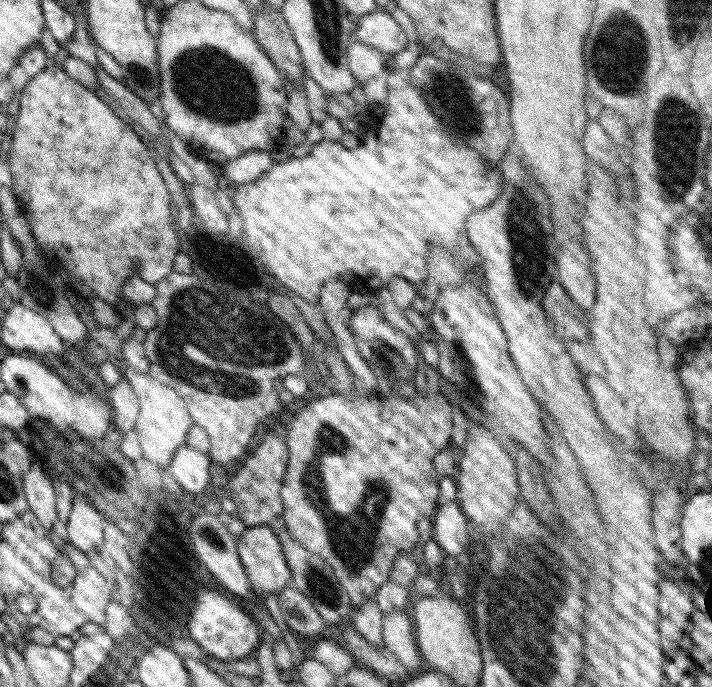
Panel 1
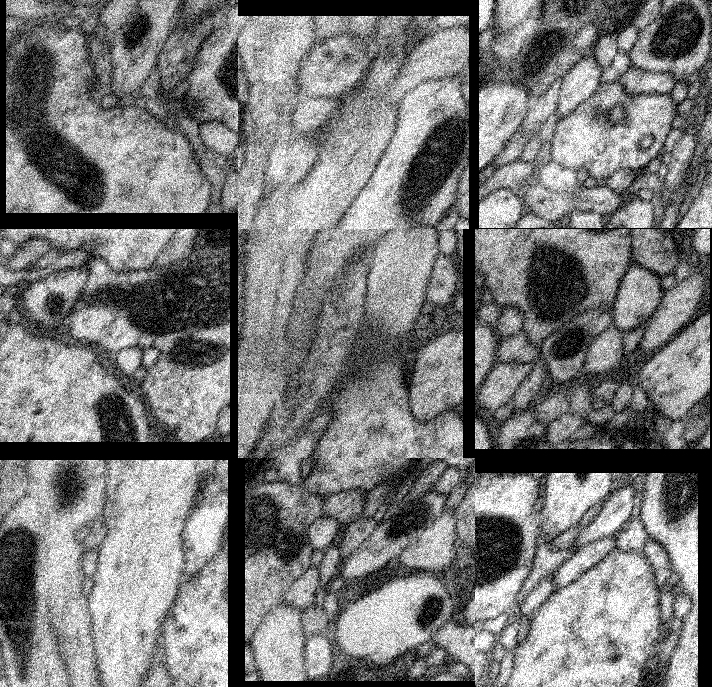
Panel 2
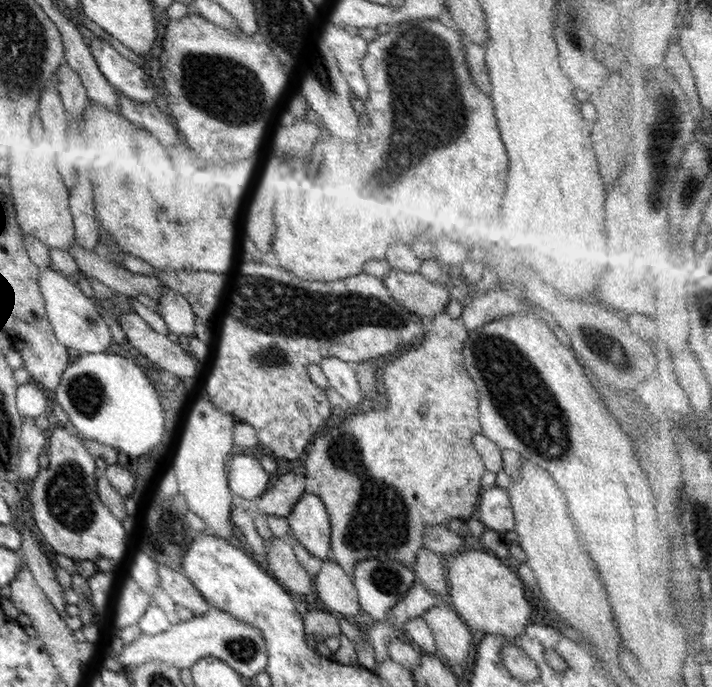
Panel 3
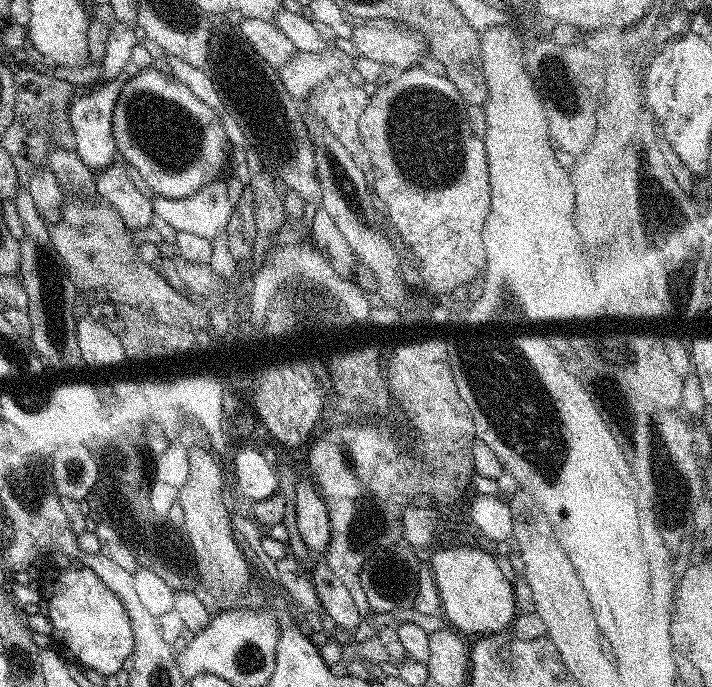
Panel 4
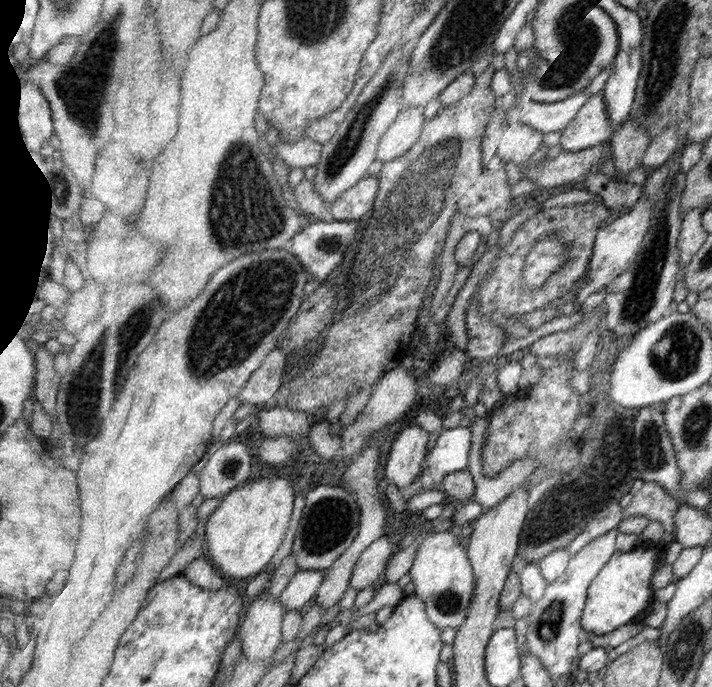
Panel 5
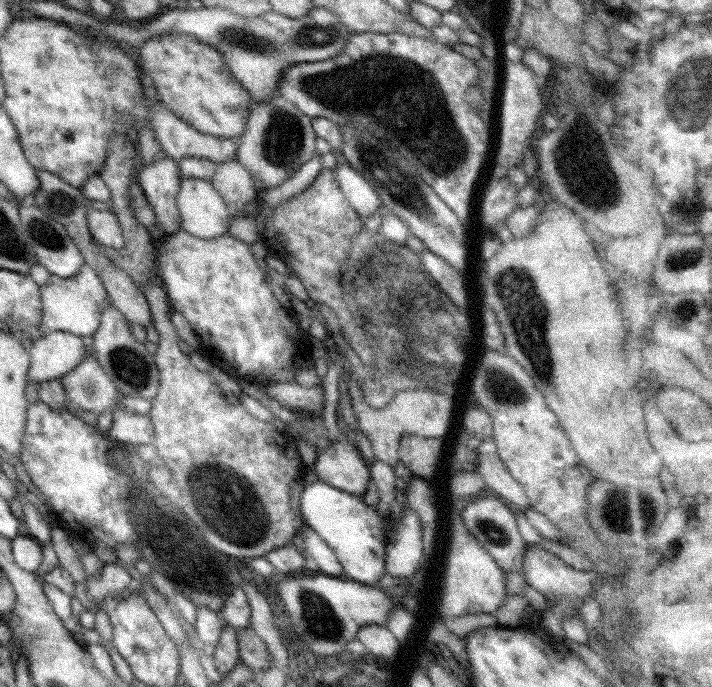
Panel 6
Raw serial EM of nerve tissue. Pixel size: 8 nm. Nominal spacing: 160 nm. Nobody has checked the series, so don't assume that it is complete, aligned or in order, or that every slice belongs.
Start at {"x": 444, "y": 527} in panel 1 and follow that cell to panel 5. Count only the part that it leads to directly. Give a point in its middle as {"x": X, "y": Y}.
{"x": 229, "y": 468}

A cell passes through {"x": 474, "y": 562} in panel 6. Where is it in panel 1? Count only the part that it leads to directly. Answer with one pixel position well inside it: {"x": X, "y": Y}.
{"x": 444, "y": 635}

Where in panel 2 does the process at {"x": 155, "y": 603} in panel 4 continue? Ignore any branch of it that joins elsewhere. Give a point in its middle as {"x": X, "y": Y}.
{"x": 583, "y": 79}

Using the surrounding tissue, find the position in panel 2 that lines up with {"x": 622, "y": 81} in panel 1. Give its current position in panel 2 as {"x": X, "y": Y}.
{"x": 72, "y": 501}

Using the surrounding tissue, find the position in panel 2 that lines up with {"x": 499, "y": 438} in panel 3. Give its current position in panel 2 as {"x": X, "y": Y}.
{"x": 442, "y": 226}

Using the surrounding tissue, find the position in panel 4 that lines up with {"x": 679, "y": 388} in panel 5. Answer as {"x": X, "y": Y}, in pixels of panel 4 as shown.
{"x": 28, "y": 421}

